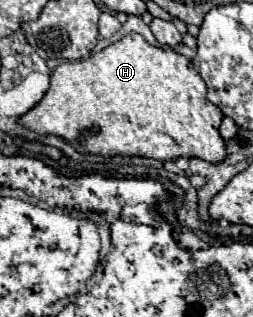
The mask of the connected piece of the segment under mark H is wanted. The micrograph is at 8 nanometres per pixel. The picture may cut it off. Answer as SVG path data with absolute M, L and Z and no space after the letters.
M125 35L121 41L103 51L79 59L65 61L51 73L51 87L45 97L21 117L21 125L37 133L53 133L71 143L77 151L97 155L141 155L159 161L177 157L201 157L219 163L227 155L225 141L219 133L223 113L207 101L207 85L193 63L171 47L149 45L141 35Z

